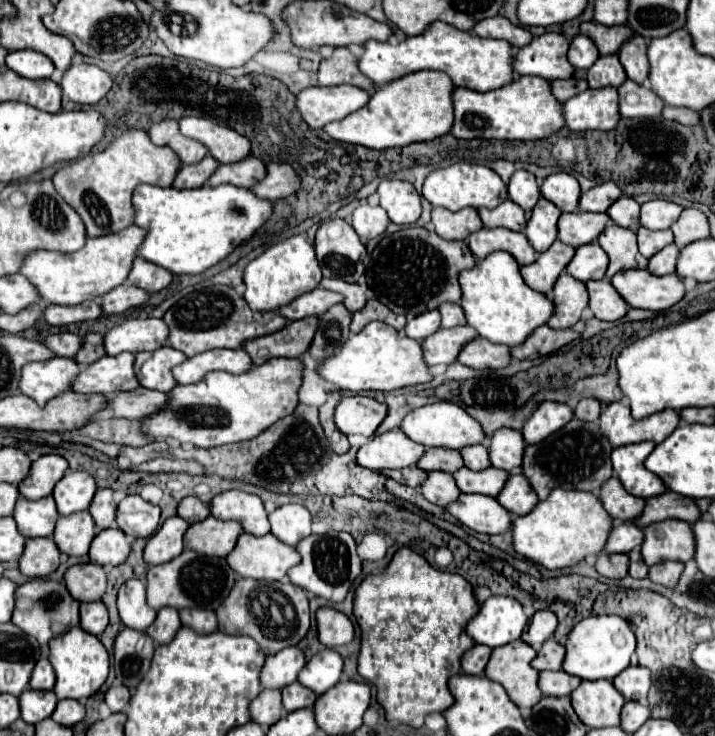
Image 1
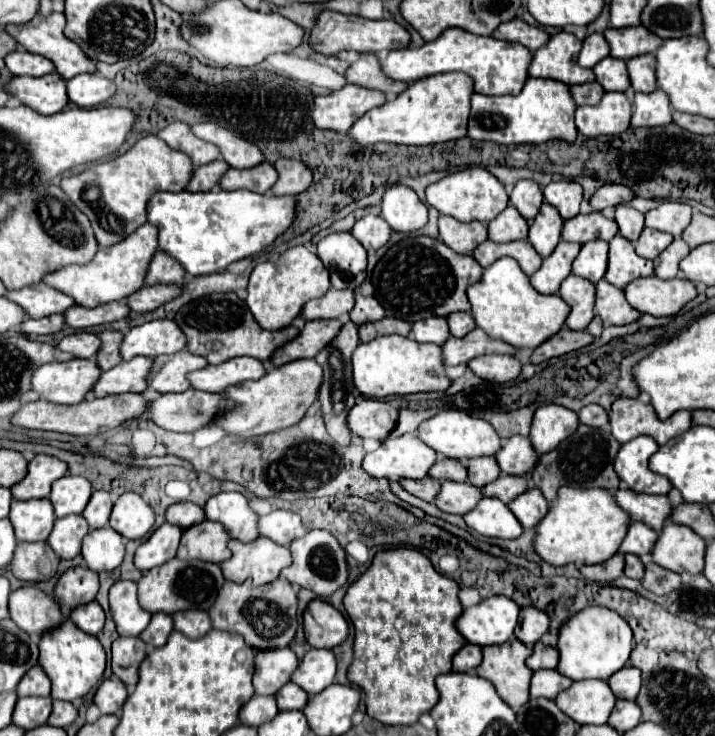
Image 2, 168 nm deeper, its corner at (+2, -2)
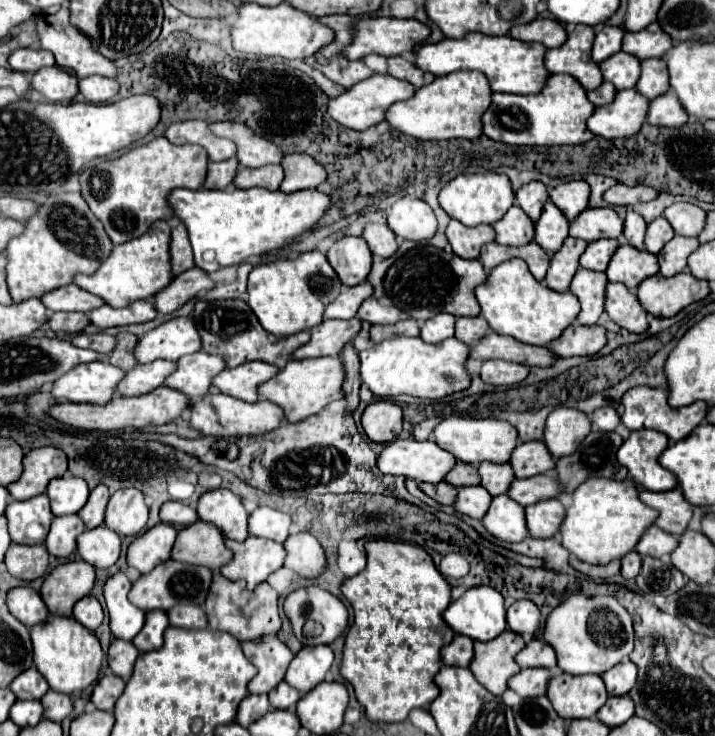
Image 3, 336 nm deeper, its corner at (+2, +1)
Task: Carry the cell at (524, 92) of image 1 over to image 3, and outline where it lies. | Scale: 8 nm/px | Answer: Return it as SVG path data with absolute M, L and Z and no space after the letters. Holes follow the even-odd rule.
M553 74L539 94L493 94L493 104L487 114L483 114L483 134L497 142L515 146L585 144L595 138L595 134L587 128L587 120L593 112L595 104L587 100L585 88L573 76Z

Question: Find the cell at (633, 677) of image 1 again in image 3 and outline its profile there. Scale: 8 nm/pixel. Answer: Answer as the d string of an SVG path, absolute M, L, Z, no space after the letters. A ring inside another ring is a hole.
M625 660L619 666L613 666L611 670L607 670L601 678L603 678L605 686L607 686L609 696L623 696L635 684L637 666L633 662L629 662L629 660Z

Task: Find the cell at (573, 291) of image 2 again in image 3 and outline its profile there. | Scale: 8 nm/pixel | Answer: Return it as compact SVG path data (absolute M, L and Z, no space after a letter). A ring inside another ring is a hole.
M579 268L571 282L571 292L581 302L581 312L577 316L579 324L597 324L599 316L605 310L605 288L607 276L605 272L591 272L587 268Z

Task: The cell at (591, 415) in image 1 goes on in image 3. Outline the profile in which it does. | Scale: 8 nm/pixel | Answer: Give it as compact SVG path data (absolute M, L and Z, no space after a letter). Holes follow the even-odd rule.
M599 408L591 414L591 422L597 430L603 430L603 432L611 432L615 430L619 424L621 424L621 416L617 414L615 408Z

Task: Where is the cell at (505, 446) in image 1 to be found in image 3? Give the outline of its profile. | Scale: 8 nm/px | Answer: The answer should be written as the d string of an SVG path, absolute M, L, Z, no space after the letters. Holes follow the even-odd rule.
M541 440L519 444L511 456L511 466L517 478L531 478L555 468L555 458Z

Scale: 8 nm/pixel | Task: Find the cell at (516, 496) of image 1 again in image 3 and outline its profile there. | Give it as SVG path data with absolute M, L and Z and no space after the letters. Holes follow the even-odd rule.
M543 500L525 508L529 532L533 538L551 538L565 520L565 508L559 500Z

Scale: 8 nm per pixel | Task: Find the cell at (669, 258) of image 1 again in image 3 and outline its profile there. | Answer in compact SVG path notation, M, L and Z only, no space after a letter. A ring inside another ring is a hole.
M675 236L669 240L663 250L657 254L661 274L663 276L675 276L679 272L687 270L687 258L689 254L699 246L697 238L685 238L685 236Z

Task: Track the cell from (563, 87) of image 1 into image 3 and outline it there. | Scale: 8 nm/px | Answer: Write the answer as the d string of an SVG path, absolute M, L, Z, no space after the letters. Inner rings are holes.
M603 82L597 90L587 92L587 98L589 98L595 106L605 106L605 104L611 104L611 100L615 98L615 94L617 94L615 86L611 86L611 82Z

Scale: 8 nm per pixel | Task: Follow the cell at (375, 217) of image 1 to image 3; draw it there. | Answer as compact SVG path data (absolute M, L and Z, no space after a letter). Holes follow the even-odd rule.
M369 224L365 228L363 238L367 240L371 252L375 256L381 256L381 258L393 256L397 252L397 248L399 248L397 236L393 234L393 230L387 224Z

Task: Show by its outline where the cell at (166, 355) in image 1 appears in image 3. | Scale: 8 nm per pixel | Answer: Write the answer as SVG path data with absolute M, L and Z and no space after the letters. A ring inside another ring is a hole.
M195 352L191 356L179 358L177 370L171 374L171 378L167 378L165 386L181 390L191 400L203 398L209 392L213 378L219 374L219 370L225 368L227 364L223 358L211 356L207 352Z

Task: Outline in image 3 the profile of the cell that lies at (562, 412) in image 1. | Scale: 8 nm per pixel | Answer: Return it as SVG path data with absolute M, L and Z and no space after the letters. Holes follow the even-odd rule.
M557 406L547 418L543 438L549 452L555 458L561 458L573 454L589 432L591 432L591 420L587 414L573 408Z

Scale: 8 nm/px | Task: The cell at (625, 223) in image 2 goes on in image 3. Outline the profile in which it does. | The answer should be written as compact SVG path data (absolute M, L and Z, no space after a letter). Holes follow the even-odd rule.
M629 210L629 212L627 212L627 218L625 218L623 236L625 236L625 240L627 240L631 246L635 246L637 250L645 250L645 244L643 244L645 228L647 228L645 220L643 220L639 214L635 214L635 212Z

